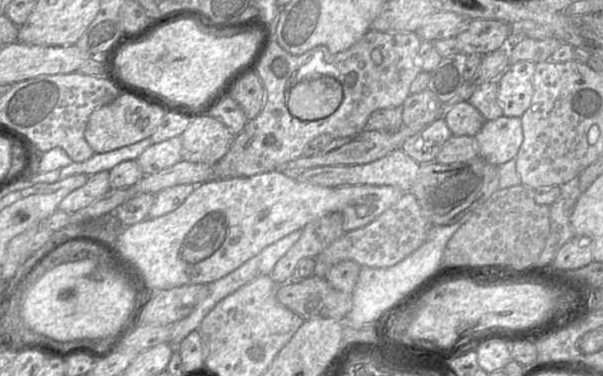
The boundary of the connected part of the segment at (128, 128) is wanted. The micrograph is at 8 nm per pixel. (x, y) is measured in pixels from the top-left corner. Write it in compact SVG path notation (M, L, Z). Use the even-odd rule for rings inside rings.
M130 94L118 95L90 115L84 137L94 153L106 153L150 137L164 117L163 111L135 98Z

